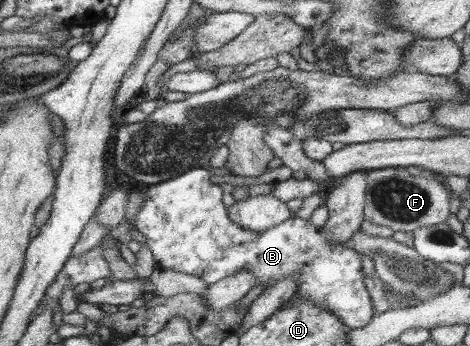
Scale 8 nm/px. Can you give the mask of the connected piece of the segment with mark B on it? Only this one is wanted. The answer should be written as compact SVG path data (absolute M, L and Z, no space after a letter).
M193 168L171 180L145 188L145 198L135 216L134 224L135 228L145 235L144 243L153 253L158 266L197 276L208 286L236 272L246 270L255 277L255 284L265 289L274 286L289 274L298 272L296 274L298 289L288 300L288 304L294 304L300 298L315 302L321 308L338 316L349 329L363 328L371 322L377 312L375 305L371 304L372 298L369 298L370 292L367 292L363 260L356 249L339 241L331 242L321 226L318 227L310 220L298 217L286 220L285 223L278 224L269 231L245 230L228 216L228 208L225 208L222 202L222 187L211 182L210 175L206 168Z

